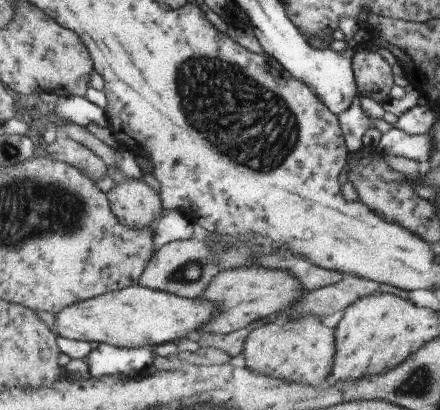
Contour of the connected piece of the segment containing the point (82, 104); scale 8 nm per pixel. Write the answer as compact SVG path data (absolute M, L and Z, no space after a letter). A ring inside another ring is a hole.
M75 95L59 97L54 109L46 116L51 120L69 120L83 128L89 124L98 124L109 128L109 116L104 110L99 110L97 104L89 102L87 98Z

